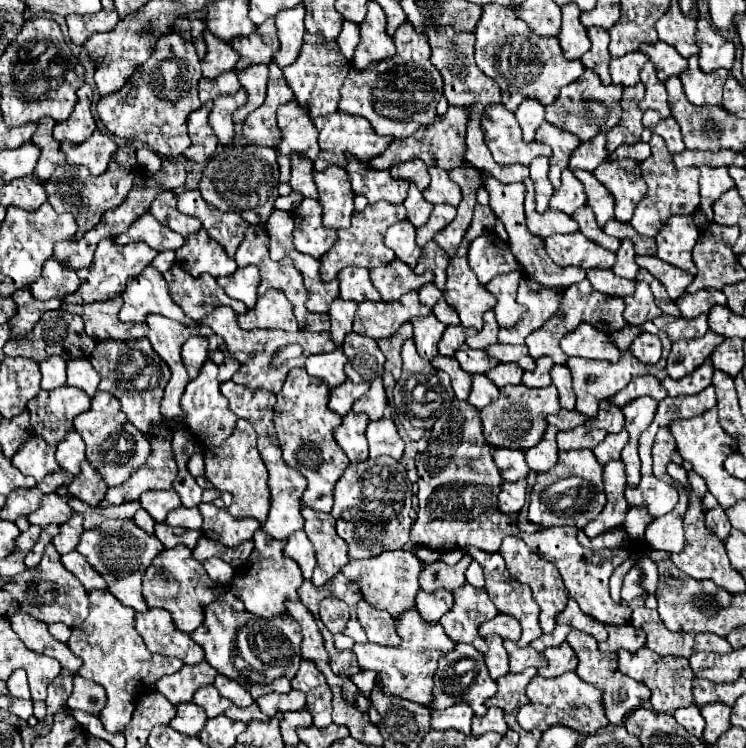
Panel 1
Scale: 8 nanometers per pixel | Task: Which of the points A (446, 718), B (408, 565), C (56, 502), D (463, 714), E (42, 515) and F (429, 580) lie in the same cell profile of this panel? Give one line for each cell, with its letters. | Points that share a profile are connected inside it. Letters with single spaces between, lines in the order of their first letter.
A D
B
C E
F

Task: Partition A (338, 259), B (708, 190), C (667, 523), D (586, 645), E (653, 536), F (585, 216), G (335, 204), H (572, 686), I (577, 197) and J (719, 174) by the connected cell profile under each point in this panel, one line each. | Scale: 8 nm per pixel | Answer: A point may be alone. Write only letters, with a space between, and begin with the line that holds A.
A
B J
C E
D
F
G
H
I

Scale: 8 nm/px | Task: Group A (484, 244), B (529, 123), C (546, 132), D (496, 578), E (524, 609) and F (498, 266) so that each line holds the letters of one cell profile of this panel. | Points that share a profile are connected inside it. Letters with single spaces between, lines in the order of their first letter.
A F
B
C
D E

